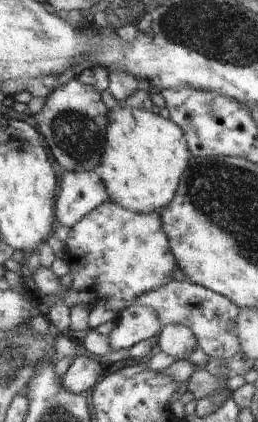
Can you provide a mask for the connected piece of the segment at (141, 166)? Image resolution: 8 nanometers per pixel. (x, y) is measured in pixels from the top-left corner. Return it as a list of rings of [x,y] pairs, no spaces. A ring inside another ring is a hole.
[[[121,102],[118,107],[109,112],[107,146],[105,146],[105,152],[103,152],[97,172],[105,183],[110,200],[133,210],[133,212],[149,214],[149,212],[160,212],[166,205],[171,204],[177,189],[179,189],[183,174],[193,157],[194,155],[188,147],[185,131],[181,130],[176,122],[170,118],[163,118],[159,113],[155,114],[143,108],[131,108]]]

